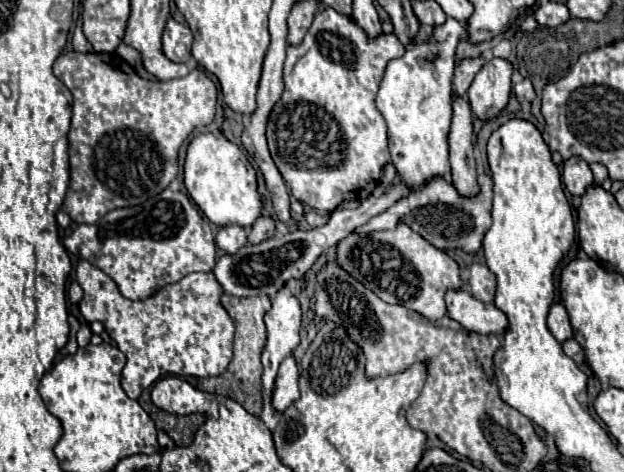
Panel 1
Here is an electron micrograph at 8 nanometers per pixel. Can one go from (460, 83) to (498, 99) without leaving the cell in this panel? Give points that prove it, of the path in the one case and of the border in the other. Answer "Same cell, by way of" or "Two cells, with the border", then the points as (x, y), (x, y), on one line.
Two cells, with the border (466, 98), (468, 89), (470, 88), (470, 85), (472, 84), (474, 77), (478, 74), (478, 71), (480, 71), (485, 62)

